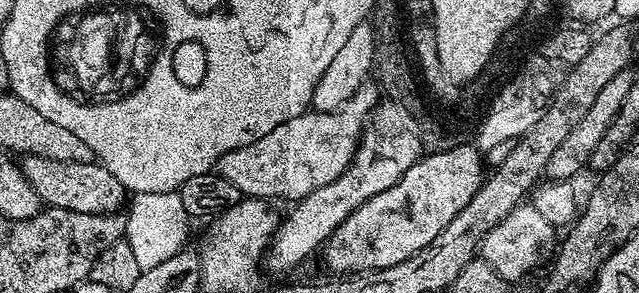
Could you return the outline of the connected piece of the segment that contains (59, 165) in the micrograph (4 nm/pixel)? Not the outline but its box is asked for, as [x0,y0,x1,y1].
[20,155,128,214]

